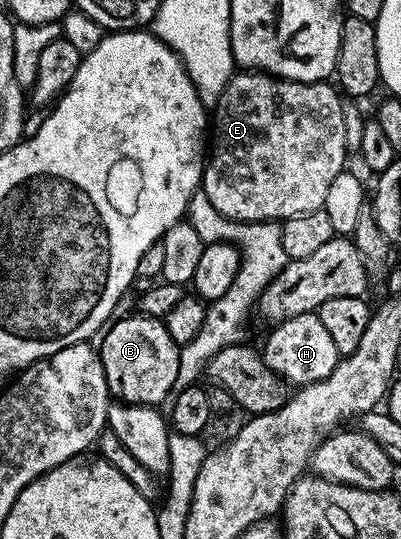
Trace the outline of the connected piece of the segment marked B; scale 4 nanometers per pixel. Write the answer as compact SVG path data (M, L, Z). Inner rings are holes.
M134 315L118 324L110 323L104 333L104 340L99 344L109 394L114 401L122 404L157 406L162 403L160 400L168 401L178 387L177 375L181 372L182 349L171 338L171 334L167 334L160 319Z

